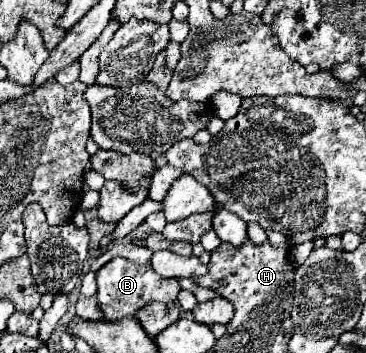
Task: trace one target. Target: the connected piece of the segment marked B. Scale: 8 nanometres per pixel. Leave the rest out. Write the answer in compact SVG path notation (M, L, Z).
M115 258L97 272L97 302L103 310L103 320L119 322L135 316L143 306L151 302L173 302L179 294L179 282L175 278L161 278L151 264L133 264L125 258Z

